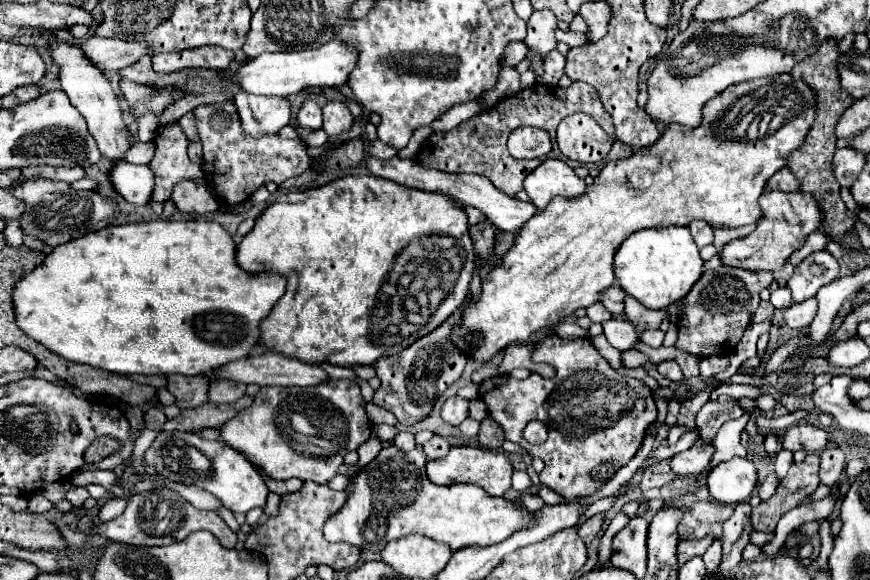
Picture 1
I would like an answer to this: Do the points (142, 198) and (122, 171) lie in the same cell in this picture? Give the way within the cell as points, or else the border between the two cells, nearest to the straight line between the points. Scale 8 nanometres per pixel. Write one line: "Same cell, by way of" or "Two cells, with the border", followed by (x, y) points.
Same cell, by way of (142, 194)

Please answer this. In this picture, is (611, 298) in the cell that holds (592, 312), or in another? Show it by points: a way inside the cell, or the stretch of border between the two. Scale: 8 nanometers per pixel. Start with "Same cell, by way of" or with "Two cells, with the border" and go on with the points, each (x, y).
Two cells, with the border (598, 302), (600, 302), (602, 305), (604, 305), (606, 309), (608, 309), (608, 311), (613, 315), (613, 318)

